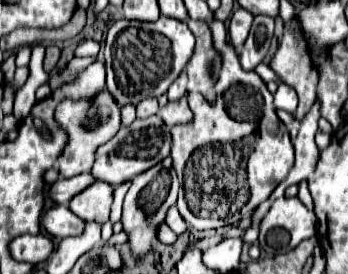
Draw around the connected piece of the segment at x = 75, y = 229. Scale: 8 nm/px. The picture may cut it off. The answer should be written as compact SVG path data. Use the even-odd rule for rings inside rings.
M65 205L51 207L41 217L41 227L47 231L47 235L57 237L57 239L81 233L81 225L85 223L75 213L69 213Z

